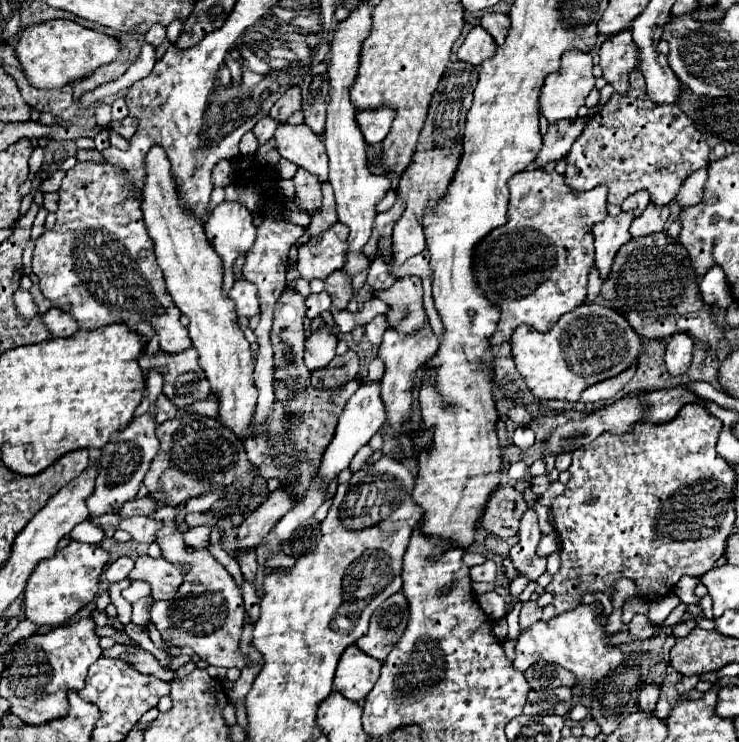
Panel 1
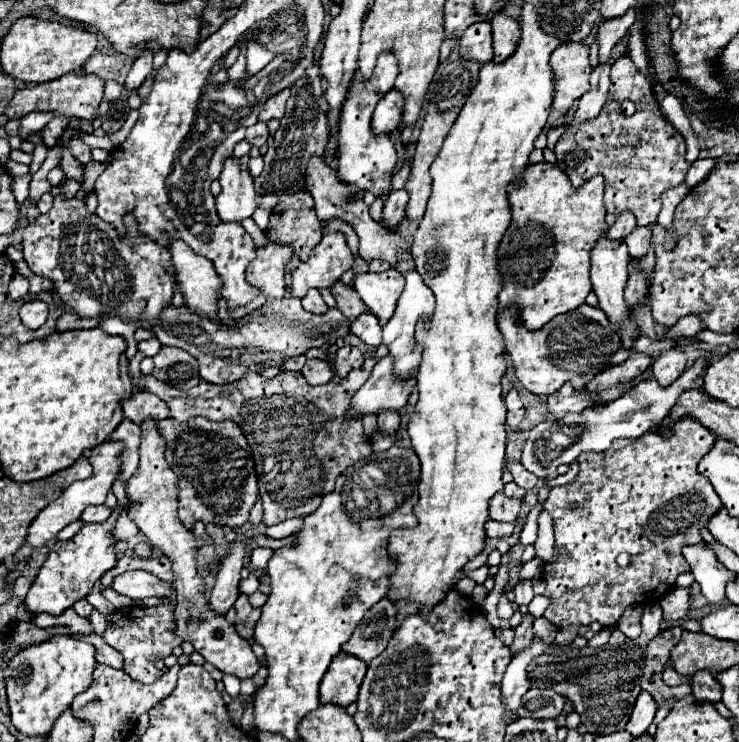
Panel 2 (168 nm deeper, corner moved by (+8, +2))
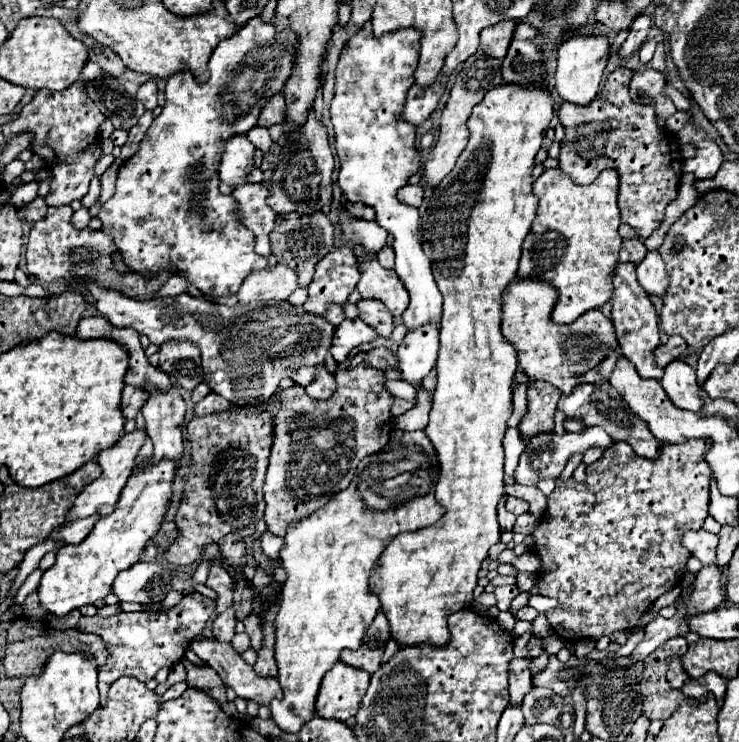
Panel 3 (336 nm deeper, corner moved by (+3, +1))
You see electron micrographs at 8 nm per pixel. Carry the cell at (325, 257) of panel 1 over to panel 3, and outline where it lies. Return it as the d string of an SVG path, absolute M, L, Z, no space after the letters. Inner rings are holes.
M350 246L334 248L316 264L314 278L308 284L308 300L304 302L304 310L322 316L328 304L344 304L358 280L360 266L354 250Z

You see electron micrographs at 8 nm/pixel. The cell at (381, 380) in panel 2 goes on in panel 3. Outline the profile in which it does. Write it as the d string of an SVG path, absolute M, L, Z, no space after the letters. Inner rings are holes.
M420 328L416 332L408 332L396 352L396 370L400 372L400 380L412 384L414 388L422 386L422 380L436 364L436 356L438 328Z

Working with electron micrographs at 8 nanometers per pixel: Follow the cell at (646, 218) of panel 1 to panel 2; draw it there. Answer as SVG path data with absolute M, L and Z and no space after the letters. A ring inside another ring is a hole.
M637 227L627 239L627 247L629 247L629 257L631 261L639 263L641 259L647 257L649 253L649 241L651 241L651 227Z

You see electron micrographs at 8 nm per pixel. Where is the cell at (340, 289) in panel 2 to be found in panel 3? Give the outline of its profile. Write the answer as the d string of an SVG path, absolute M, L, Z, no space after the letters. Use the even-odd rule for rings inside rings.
M362 298L356 306L360 310L360 320L364 320L366 324L372 324L372 328L376 328L376 332L382 338L388 338L392 334L394 316L384 308L384 304L380 300Z

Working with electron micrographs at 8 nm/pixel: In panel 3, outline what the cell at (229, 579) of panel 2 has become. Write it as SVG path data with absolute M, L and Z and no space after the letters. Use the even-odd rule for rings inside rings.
M230 606L228 610L224 610L222 614L216 616L216 620L214 620L214 636L218 640L230 642L234 638L234 626L236 626L236 612L234 612L234 606Z

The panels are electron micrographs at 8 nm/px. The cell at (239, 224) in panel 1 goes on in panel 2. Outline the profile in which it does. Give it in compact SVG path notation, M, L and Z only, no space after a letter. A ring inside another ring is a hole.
M233 155L225 159L221 177L221 193L217 195L217 213L221 221L243 221L251 217L255 209L271 209L278 202L277 195L261 197L253 187L253 177L247 165L241 165Z

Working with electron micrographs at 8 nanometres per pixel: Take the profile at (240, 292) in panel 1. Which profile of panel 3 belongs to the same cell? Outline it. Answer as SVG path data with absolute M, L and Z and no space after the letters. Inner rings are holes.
M254 16L254 20L248 20L234 36L224 38L212 52L208 62L210 78L206 82L198 82L192 72L178 70L174 72L166 82L166 102L162 106L160 116L154 118L152 126L146 130L138 152L128 158L122 168L118 170L116 178L116 194L112 200L108 200L100 212L98 218L102 220L102 230L110 232L114 238L114 244L122 252L124 262L142 274L156 274L160 268L174 266L178 274L188 278L198 290L202 290L206 296L230 296L236 294L244 282L244 278L250 272L256 272L260 268L268 266L268 260L254 252L256 236L248 232L238 220L236 220L236 202L230 196L222 196L218 192L218 164L222 160L222 152L226 146L226 140L238 134L246 134L250 128L256 126L260 106L248 108L248 112L240 118L236 118L232 124L226 122L222 114L222 98L220 94L226 88L226 80L230 80L230 74L238 68L238 64L244 60L244 56L258 48L260 56L266 58L268 72L278 74L278 80L284 80L284 74L292 74L294 58L296 58L296 46L298 38L290 28L284 28L282 32L276 30L274 22L264 22L260 16Z

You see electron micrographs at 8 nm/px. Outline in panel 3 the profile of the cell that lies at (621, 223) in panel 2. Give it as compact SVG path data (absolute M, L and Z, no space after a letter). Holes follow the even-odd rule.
M630 238L630 240L624 240L624 244L620 248L620 260L622 262L636 262L636 260L642 260L644 252L648 252L644 246L644 240Z

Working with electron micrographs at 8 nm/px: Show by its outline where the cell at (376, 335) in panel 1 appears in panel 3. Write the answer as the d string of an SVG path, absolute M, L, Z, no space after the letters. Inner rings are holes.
M360 318L344 320L340 326L336 326L336 334L334 334L332 348L330 348L332 358L336 362L344 362L352 348L370 344L376 338L378 338L378 332L372 326L368 326L366 322L362 322Z

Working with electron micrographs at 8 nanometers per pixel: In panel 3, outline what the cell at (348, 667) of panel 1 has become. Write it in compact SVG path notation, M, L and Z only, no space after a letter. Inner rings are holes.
M338 662L330 672L326 672L322 680L316 700L316 714L346 722L358 712L368 684L370 674L366 670Z

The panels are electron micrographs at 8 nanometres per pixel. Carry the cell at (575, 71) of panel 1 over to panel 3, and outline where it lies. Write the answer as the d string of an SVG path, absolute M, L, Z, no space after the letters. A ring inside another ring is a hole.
M572 36L558 48L556 66L556 92L562 100L572 104L590 104L600 90L600 80L608 60L608 40L604 36Z

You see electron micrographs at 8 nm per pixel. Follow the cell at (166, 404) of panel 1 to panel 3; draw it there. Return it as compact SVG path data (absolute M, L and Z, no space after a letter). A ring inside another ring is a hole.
M126 386L124 392L122 392L122 414L126 418L136 418L136 414L140 412L140 408L144 406L146 400L148 400L148 392L146 390Z

